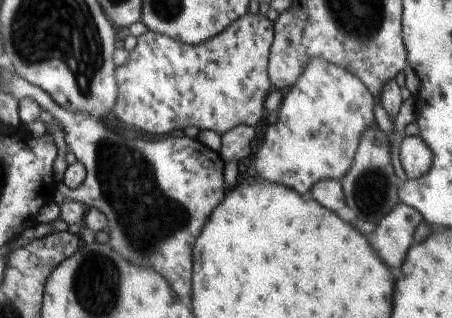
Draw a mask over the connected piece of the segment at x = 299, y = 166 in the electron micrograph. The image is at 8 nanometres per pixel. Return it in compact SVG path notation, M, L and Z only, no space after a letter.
M318 57L311 59L294 87L284 96L279 106L280 120L266 130L264 143L254 155L254 168L264 180L294 188L298 194L306 194L318 180L342 178L352 165L361 135L374 123L375 106L374 96L358 76Z

